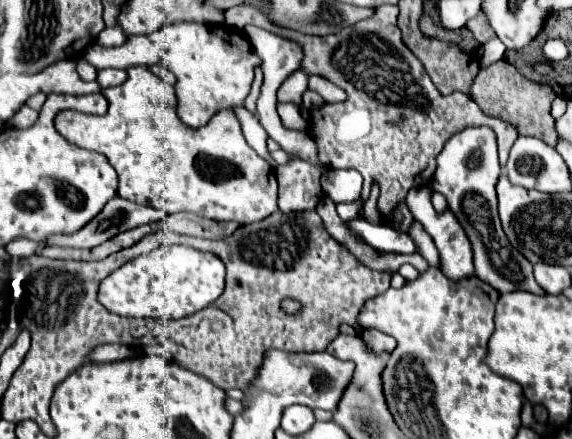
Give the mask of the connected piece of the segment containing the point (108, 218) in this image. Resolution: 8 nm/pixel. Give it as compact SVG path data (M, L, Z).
M115 196L85 228L71 236L51 236L49 244L71 248L95 248L121 232L133 230L143 224L161 222L163 218L165 218L163 210L145 204L135 204L131 200Z

